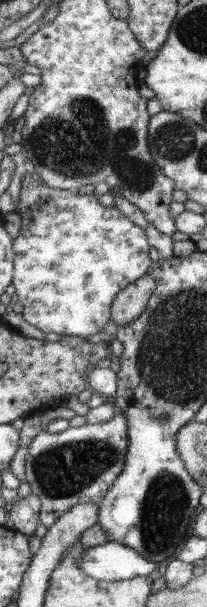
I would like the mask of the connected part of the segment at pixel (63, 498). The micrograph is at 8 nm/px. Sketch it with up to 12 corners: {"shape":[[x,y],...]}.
{"shape":[[119,410],[105,423],[41,431],[26,480],[47,528],[98,502],[125,465]]}

